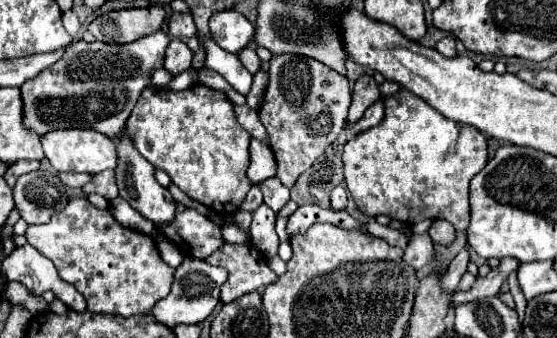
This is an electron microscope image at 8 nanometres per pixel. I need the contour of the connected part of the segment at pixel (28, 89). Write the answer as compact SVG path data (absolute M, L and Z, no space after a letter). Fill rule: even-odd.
M165 32L143 36L131 44L71 42L53 66L21 86L23 126L39 136L61 128L89 128L115 140L137 98L151 84L151 74L155 68L163 68L167 44Z

